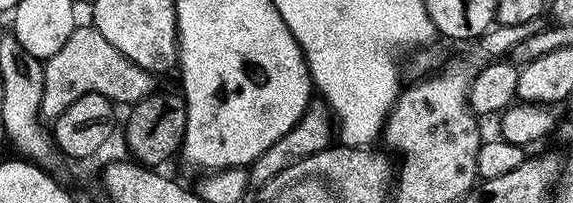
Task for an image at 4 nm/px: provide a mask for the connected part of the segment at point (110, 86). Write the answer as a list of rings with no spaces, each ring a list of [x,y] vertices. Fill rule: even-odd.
[[[92,25],[76,26],[75,31],[61,49],[43,63],[43,92],[41,93],[40,116],[53,121],[77,97],[85,93],[97,93],[110,99],[112,104],[134,105],[149,97],[156,90],[156,76],[135,64],[124,53],[119,52]]]

